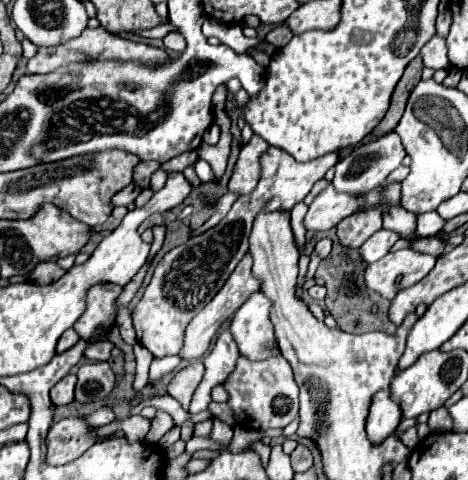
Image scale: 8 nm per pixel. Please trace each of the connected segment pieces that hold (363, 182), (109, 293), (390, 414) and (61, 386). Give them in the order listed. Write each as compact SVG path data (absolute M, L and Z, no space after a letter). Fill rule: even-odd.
M386 133L370 143L362 143L360 147L352 149L344 159L340 159L336 163L336 175L332 179L332 185L336 191L342 191L342 193L352 193L354 197L360 197L360 195L366 195L368 191L372 189L378 189L380 187L380 181L386 181L388 175L400 167L402 159L404 159L406 151L400 143L400 137L396 133Z
M96 283L88 289L86 295L86 311L82 313L82 317L74 323L76 333L82 339L88 341L98 341L104 337L94 337L96 329L108 327L114 321L114 301L120 295L122 287L114 285L114 283Z
M380 391L370 407L370 415L366 421L368 439L374 445L380 445L388 435L392 435L402 419L400 407L388 397L388 391Z
M68 373L62 381L58 381L52 391L50 391L50 399L54 405L66 405L74 399L74 385L76 385L76 375Z

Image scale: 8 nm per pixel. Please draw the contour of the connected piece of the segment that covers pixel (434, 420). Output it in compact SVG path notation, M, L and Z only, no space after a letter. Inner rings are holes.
M438 407L428 417L430 431L450 431L452 429L452 417L446 407Z

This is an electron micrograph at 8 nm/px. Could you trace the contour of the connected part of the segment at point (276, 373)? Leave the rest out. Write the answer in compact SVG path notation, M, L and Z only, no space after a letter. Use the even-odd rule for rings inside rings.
M276 353L264 361L250 361L244 355L238 357L236 369L228 375L228 381L222 383L228 391L228 407L234 413L234 419L244 429L272 429L286 427L298 417L298 383L294 381L294 373L290 363Z

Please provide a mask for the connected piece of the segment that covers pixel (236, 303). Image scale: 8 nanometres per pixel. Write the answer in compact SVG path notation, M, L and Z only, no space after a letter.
M246 253L246 255L242 257L242 261L236 265L236 269L232 271L232 275L228 277L228 281L224 283L224 289L220 289L220 291L216 293L216 297L190 321L190 325L188 325L188 329L186 329L184 349L180 351L180 357L182 357L182 359L196 359L196 357L202 357L202 355L208 351L210 341L212 341L212 337L216 335L216 331L220 329L220 325L236 313L236 309L248 299L250 293L254 293L254 291L260 289L260 283L254 279L254 275L252 275L250 269L252 269L252 255Z

